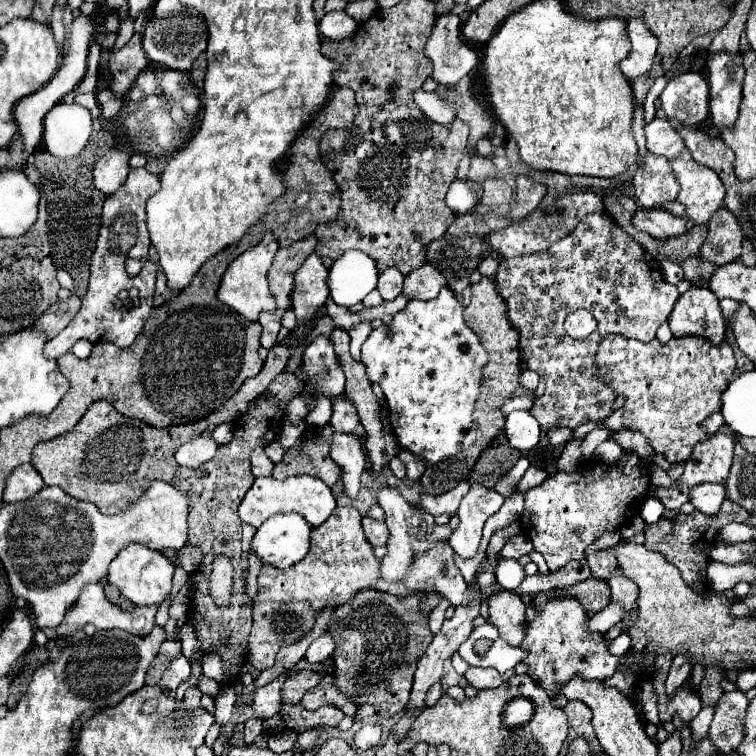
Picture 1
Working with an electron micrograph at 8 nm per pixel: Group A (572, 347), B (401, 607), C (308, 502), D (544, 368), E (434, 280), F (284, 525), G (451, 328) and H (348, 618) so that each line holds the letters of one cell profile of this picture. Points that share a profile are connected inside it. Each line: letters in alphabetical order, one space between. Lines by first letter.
A D
B H
C
E
F
G

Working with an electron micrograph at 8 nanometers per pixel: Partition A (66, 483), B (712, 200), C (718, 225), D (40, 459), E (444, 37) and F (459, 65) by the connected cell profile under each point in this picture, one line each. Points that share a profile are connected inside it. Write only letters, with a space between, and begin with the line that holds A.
A D
B
C
E F

